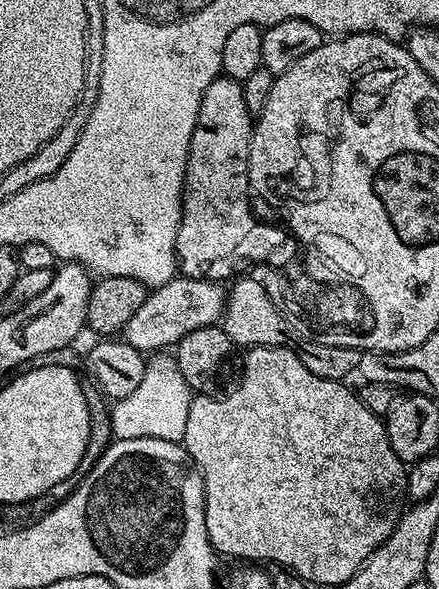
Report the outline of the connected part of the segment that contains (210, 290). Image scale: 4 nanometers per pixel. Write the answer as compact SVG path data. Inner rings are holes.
M177 275L175 280L149 291L146 302L142 302L134 318L126 322L122 339L145 354L171 349L179 340L186 338L190 330L216 324L224 315L225 299L225 289L223 287L220 289L212 278Z

